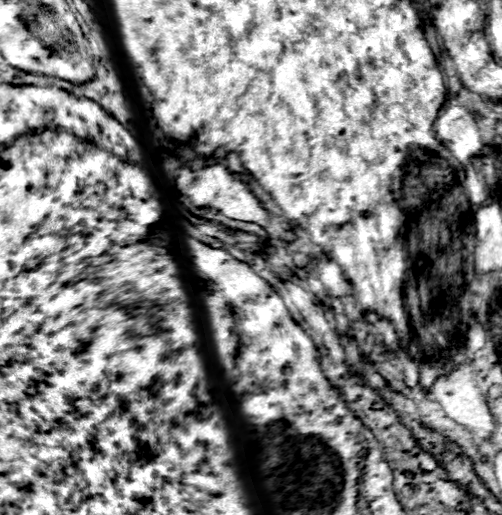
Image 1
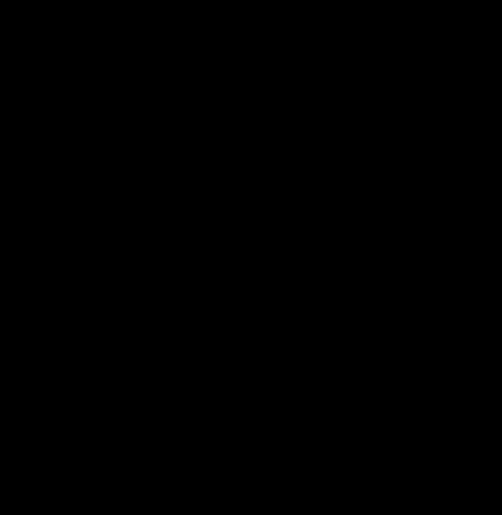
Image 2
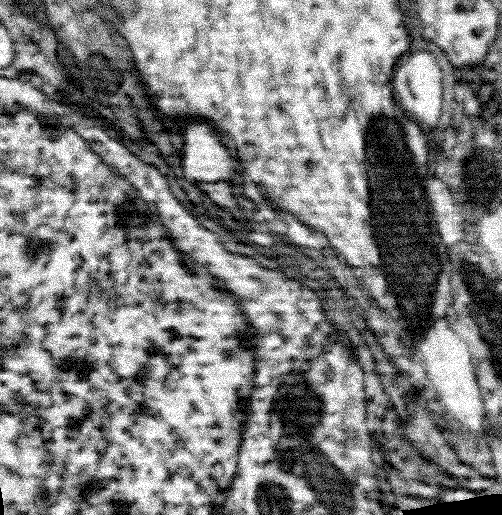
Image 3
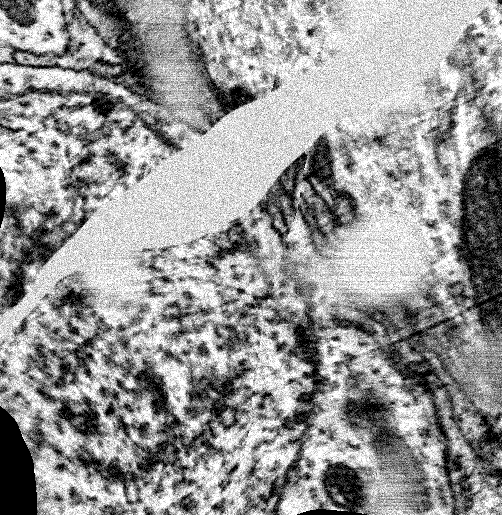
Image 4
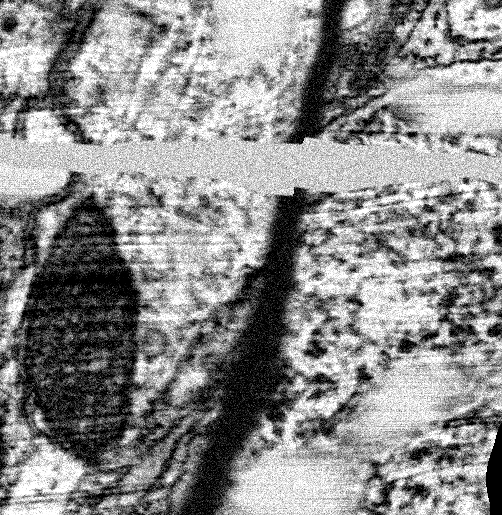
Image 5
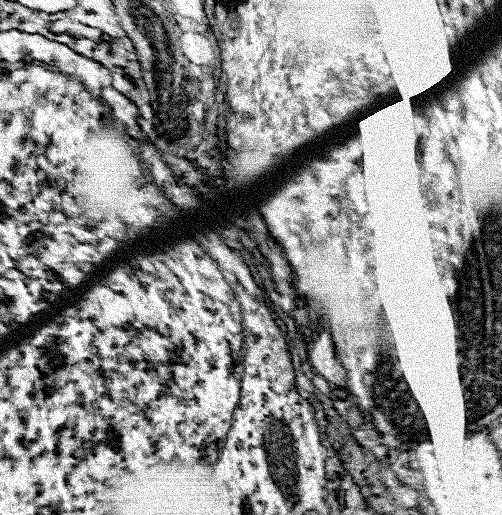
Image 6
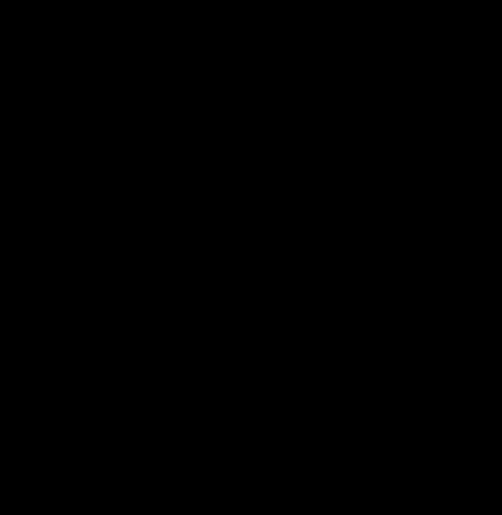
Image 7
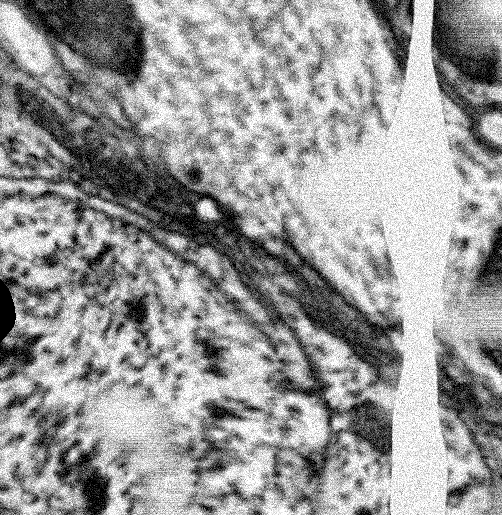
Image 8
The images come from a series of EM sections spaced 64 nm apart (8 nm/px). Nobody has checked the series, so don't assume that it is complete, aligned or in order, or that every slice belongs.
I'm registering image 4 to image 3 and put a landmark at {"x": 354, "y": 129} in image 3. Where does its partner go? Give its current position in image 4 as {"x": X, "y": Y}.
{"x": 455, "y": 154}

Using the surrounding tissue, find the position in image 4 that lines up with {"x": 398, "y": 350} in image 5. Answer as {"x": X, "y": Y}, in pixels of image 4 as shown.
{"x": 128, "y": 350}

